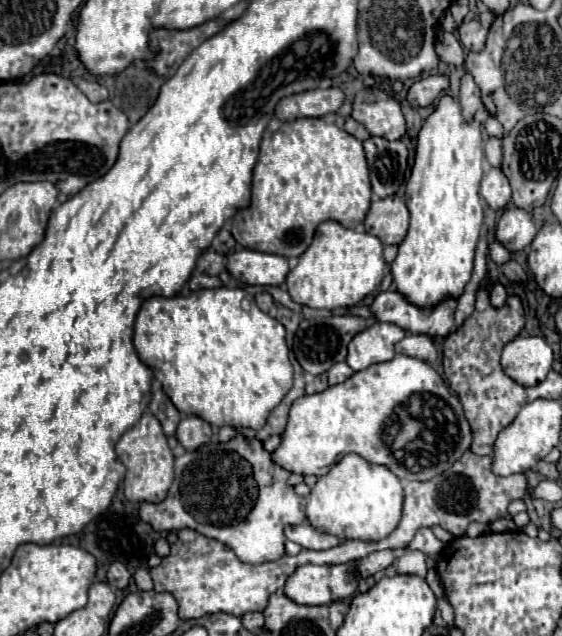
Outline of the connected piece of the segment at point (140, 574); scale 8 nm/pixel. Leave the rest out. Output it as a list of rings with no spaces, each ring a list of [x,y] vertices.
[[[139,567],[133,577],[139,591],[153,590],[153,581],[148,569]]]

